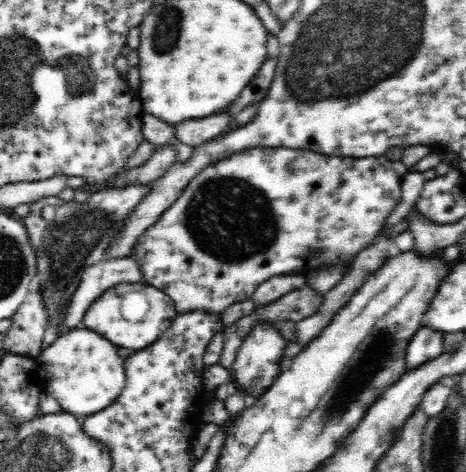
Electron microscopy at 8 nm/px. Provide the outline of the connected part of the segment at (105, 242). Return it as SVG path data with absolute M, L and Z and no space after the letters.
M152 181L131 182L121 187L114 185L91 189L90 199L83 204L64 202L56 196L30 203L29 213L22 221L38 255L36 279L49 312L48 327L40 343L41 350L46 350L60 336L59 312L68 304L84 269L107 259L110 244L124 230L124 224L132 212L147 200L150 190Z

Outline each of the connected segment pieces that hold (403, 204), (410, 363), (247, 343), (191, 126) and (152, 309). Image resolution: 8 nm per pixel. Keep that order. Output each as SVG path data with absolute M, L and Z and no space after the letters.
M409 171L401 180L401 194L400 202L398 206L394 207L394 210L386 218L385 224L388 227L393 226L397 222L400 222L403 218L407 218L411 208L415 206L415 203L420 197L424 183L424 177L420 171Z
M421 328L410 339L405 352L404 373L418 370L420 366L438 358L442 352L442 332L431 328Z
M255 324L250 334L236 348L237 353L229 370L228 384L241 390L246 396L258 401L262 394L274 384L274 380L282 374L282 362L284 362L284 350L287 343L281 337L278 330L269 324Z
M212 115L201 119L188 119L177 124L169 124L174 138L182 144L197 147L214 137L218 137L226 124L230 122L230 116Z
M143 282L122 283L104 291L104 294L90 305L84 316L84 326L107 338L117 347L142 350L171 325L177 312L171 298L162 290Z

